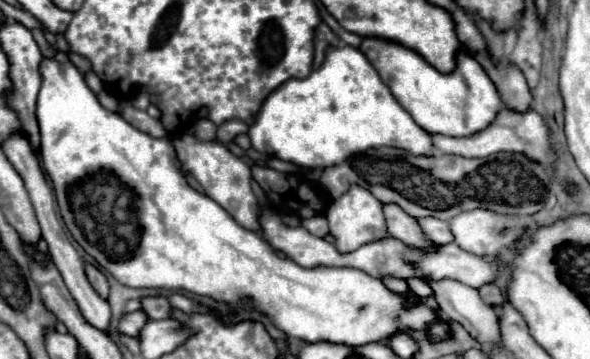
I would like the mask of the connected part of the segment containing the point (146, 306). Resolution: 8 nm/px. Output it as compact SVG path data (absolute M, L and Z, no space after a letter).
M153 296L153 298L143 298L143 312L151 318L151 320L161 320L161 318L169 318L173 314L173 306L165 296Z

